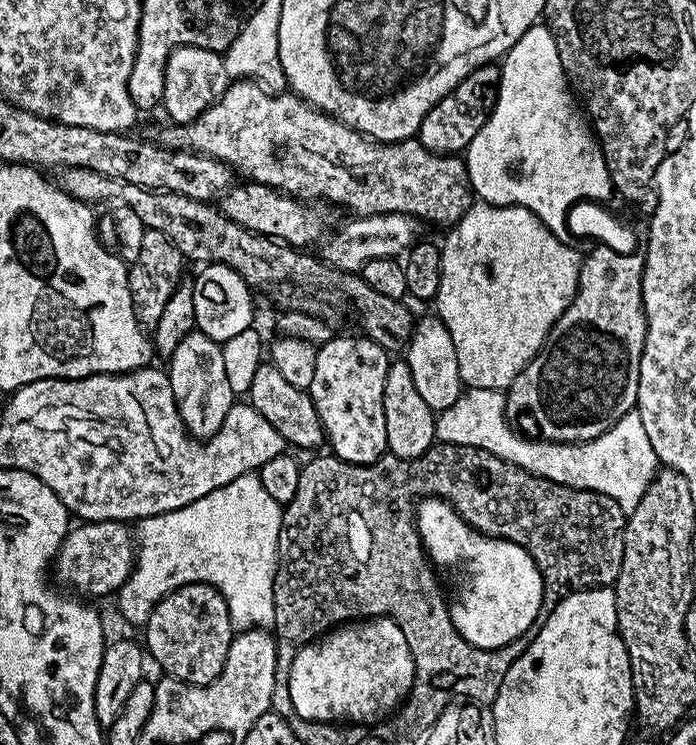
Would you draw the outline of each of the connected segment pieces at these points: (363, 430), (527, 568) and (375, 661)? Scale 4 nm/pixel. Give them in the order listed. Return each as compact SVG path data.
M336 334L330 342L317 347L314 378L306 391L318 410L318 418L324 427L327 447L332 447L329 448L331 455L351 464L373 464L388 452L386 414L382 410L382 390L386 387L386 370L390 363L390 356L373 340L357 336Z
M425 498L416 505L416 529L420 532L420 541L428 559L437 569L457 568L460 571L460 585L456 588L456 601L451 601L452 621L458 630L470 642L479 648L497 648L506 646L512 640L519 640L532 627L534 618L544 601L544 580L540 576L534 558L522 546L509 540L500 540L497 536L486 536L477 528L472 528L451 508L447 500Z
M365 618L337 626L313 640L298 650L294 666L290 666L290 702L294 702L294 710L298 710L298 714L307 720L351 722L365 726L383 721L389 713L399 709L412 688L416 671L410 646L406 646L408 635L390 619Z

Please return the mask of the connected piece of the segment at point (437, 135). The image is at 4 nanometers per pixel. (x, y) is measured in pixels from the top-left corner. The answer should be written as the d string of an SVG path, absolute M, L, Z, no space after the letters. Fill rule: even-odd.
M495 63L474 69L465 80L458 82L453 92L446 94L446 98L433 106L426 118L422 118L418 133L420 144L442 156L463 153L470 146L474 134L478 134L478 130L482 130L482 126L488 121L488 115L494 110L499 93L500 69Z

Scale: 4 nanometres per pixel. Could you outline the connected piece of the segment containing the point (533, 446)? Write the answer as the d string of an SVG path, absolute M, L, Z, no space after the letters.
M463 389L458 402L437 415L437 441L481 448L555 484L606 494L606 498L618 502L625 514L633 512L638 502L642 502L642 494L646 494L650 482L656 477L658 461L639 412L627 412L618 423L610 426L610 430L593 440L583 440L580 444L553 444L551 440L529 438L517 431L504 411L504 397L501 389Z

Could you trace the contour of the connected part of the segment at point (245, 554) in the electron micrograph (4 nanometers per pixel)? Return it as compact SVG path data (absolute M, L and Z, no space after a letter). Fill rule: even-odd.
M249 474L234 478L234 482L206 494L206 498L198 498L198 502L190 502L190 506L139 521L134 528L136 564L130 578L115 597L125 622L143 626L148 623L154 606L163 596L187 584L212 584L226 598L230 618L237 629L271 629L276 623L274 574L281 515L282 505L274 502L274 498L262 490L259 475Z

